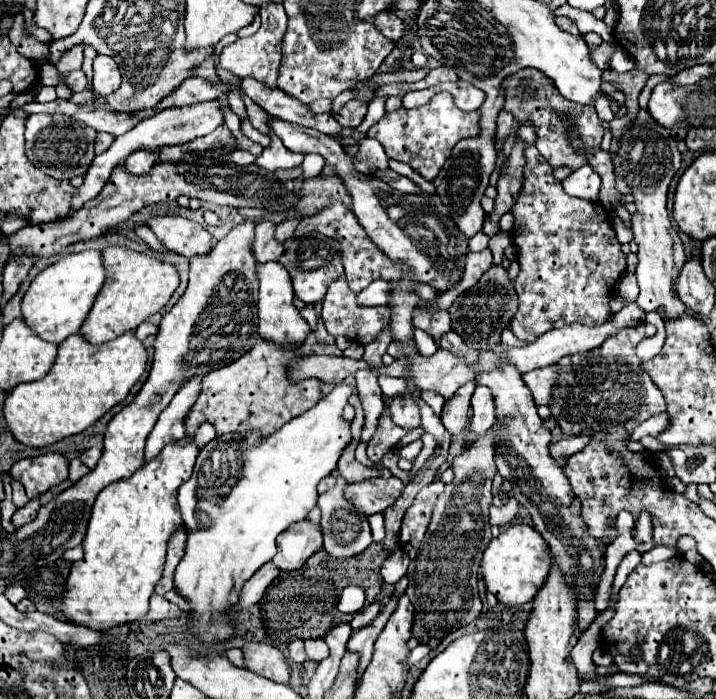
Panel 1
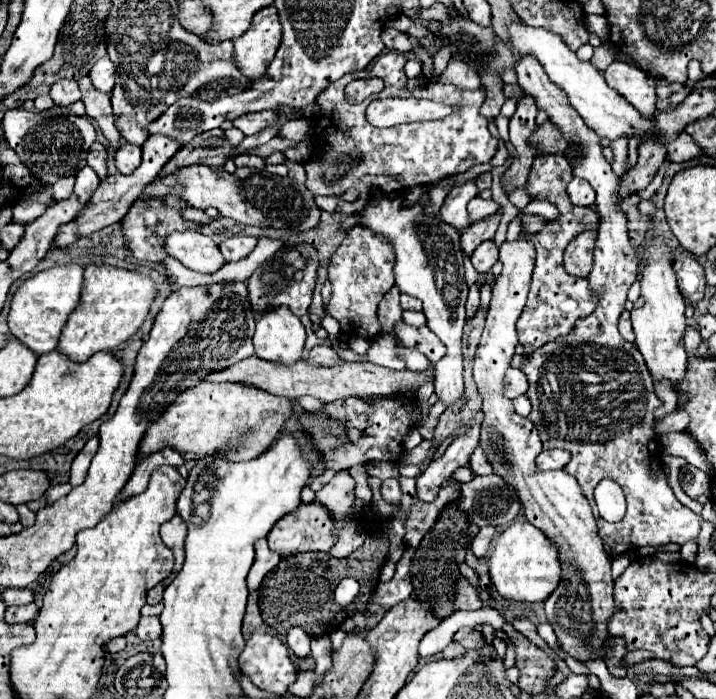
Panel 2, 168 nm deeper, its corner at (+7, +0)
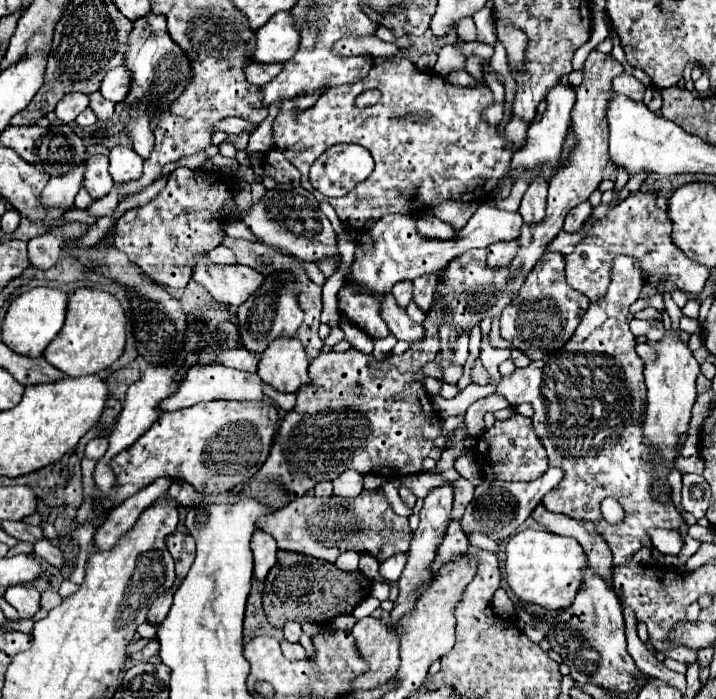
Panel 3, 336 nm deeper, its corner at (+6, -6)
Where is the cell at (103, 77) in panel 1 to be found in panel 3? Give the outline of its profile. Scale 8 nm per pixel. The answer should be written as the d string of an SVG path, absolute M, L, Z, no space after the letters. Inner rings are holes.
M120 66L120 68L114 68L114 70L106 72L106 76L100 84L100 92L102 92L104 98L118 104L126 96L128 84L130 84L130 72L124 66Z

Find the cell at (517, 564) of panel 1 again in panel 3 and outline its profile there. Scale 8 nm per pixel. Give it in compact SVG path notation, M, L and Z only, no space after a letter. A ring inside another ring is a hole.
M522 530L506 542L506 582L522 602L532 602L548 610L564 610L582 584L582 566L586 566L586 554L578 540L568 536L546 530Z

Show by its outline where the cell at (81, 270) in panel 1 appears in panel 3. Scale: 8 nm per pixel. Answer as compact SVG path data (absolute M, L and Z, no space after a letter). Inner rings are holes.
M48 286L30 288L20 296L16 296L8 306L8 312L2 322L2 342L18 354L26 354L30 358L42 356L46 346L62 330L66 310L68 310L68 294L62 292L60 288L48 288Z

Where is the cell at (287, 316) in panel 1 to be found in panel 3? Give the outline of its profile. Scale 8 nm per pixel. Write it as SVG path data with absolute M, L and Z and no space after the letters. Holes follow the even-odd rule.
M276 338L260 354L258 376L280 392L298 392L308 380L308 358L302 342L294 338Z

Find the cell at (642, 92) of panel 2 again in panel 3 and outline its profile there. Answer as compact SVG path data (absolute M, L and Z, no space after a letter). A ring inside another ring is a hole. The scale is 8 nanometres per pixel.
M620 74L612 80L612 90L618 92L618 94L624 94L636 102L642 102L644 100L644 84L640 84L634 76L630 74Z

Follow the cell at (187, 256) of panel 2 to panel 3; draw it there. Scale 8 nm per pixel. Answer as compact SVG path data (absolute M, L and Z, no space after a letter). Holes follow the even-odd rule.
M196 252L192 260L192 280L202 284L212 294L212 298L222 304L240 306L262 284L264 278L250 266L214 264L208 254L202 252Z

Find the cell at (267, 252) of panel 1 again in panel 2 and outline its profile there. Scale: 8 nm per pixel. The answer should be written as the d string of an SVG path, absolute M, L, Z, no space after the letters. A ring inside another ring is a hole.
M233 236L233 238L223 240L219 244L219 250L227 262L237 262L237 260L249 256L253 252L255 244L257 244L257 238L253 238L253 236Z

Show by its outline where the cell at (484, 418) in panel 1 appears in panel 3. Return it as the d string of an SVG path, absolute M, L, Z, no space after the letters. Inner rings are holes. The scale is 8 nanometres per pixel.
M444 482L442 486L434 488L428 492L428 496L424 498L424 506L420 510L420 526L410 542L410 556L408 556L408 562L406 562L406 568L400 576L400 596L398 600L394 602L394 610L392 610L392 624L398 624L400 616L406 614L410 610L410 606L414 606L416 598L418 598L418 592L416 592L416 586L424 580L430 580L432 574L428 572L432 560L434 560L434 554L436 554L436 548L438 544L442 542L442 536L450 524L450 510L452 510L452 492L454 492L454 486L452 482Z

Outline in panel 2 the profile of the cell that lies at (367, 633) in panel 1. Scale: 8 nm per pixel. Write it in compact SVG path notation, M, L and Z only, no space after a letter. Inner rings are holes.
M401 558L395 570L395 576L385 584L377 584L377 588L371 594L371 600L383 602L387 608L391 608L397 602L403 602L405 598L409 598L411 592L413 592L413 586L411 586L411 576L409 576L409 562Z

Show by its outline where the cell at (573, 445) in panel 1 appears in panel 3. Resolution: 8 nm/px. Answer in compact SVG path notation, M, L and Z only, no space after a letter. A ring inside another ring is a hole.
M548 468L540 478L532 482L488 482L484 480L474 494L474 500L466 506L466 512L460 520L460 526L466 534L470 532L482 532L492 540L504 540L512 536L522 522L530 516L530 512L542 502L544 494L548 494L552 488L556 488L562 480L560 468Z

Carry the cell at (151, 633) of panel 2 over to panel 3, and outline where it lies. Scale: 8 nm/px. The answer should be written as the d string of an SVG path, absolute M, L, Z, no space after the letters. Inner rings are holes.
M152 638L152 640L148 640L148 644L138 652L138 658L148 660L148 658L152 658L154 654L158 654L158 650L160 650L160 642L158 642L158 638Z

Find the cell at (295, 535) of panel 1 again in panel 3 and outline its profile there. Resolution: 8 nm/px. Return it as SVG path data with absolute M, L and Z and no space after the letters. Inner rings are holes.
M382 490L366 492L358 498L342 500L342 498L316 498L302 496L292 500L282 510L276 510L270 518L264 518L262 530L268 532L280 550L298 552L306 556L314 556L326 562L336 562L336 558L344 550L366 552L376 560L386 560L396 552L406 552L412 540L412 530L408 526L408 518L396 516L388 506Z

